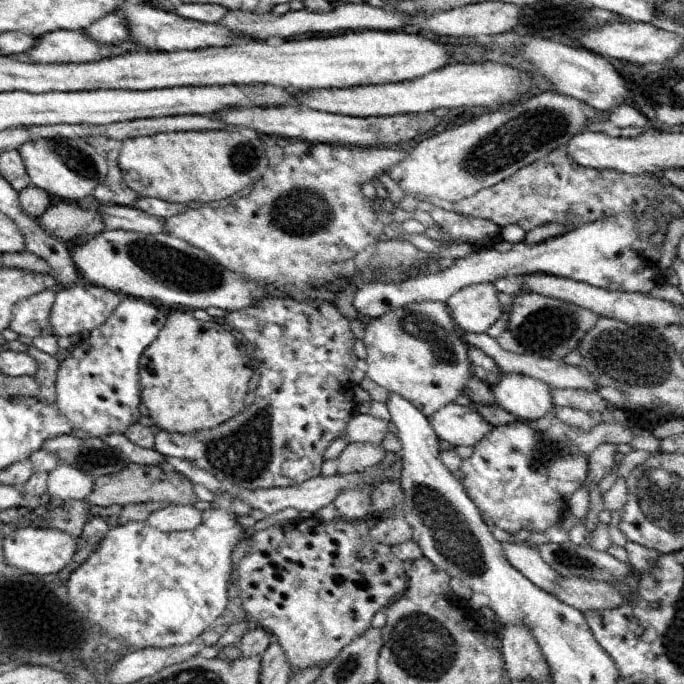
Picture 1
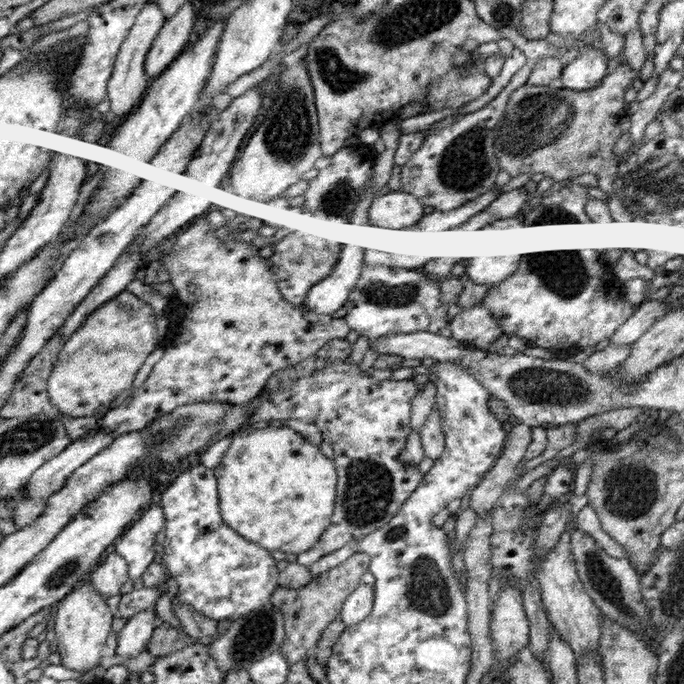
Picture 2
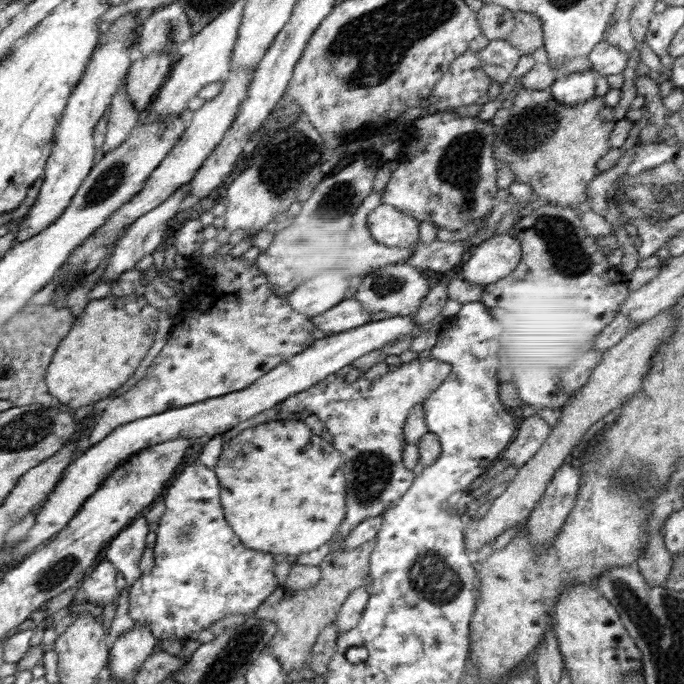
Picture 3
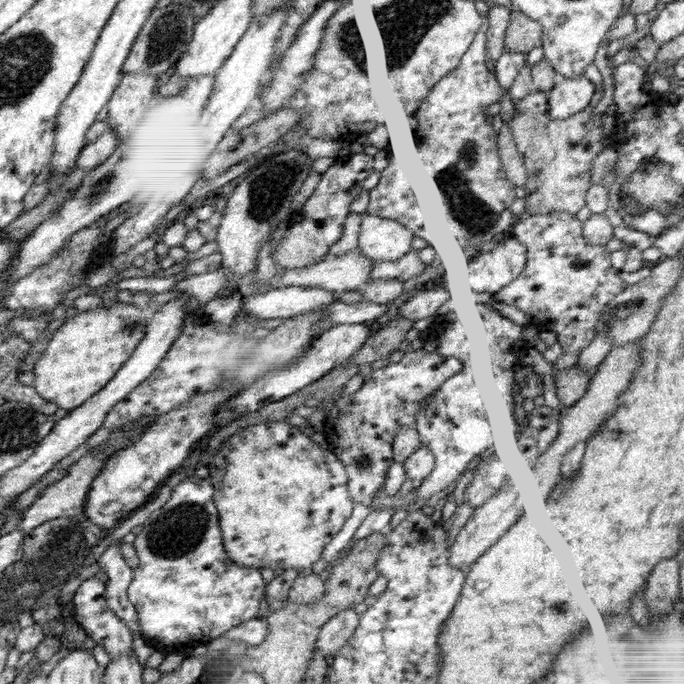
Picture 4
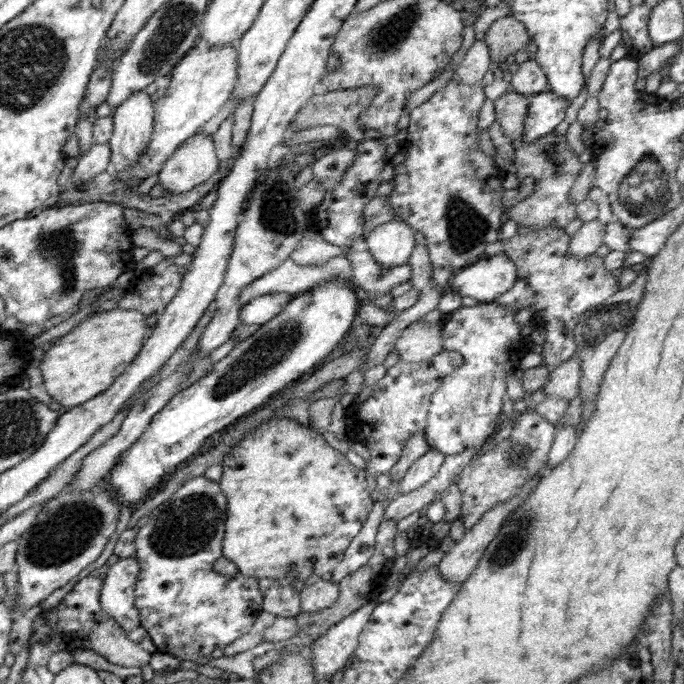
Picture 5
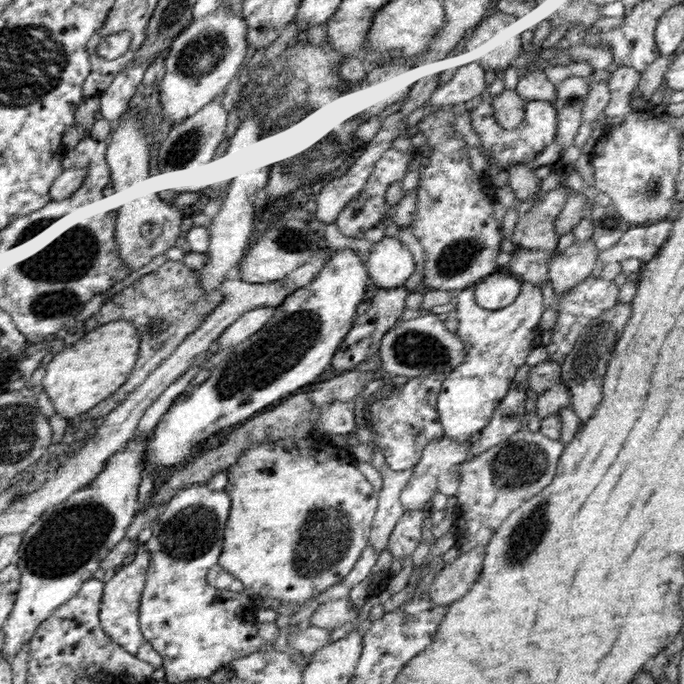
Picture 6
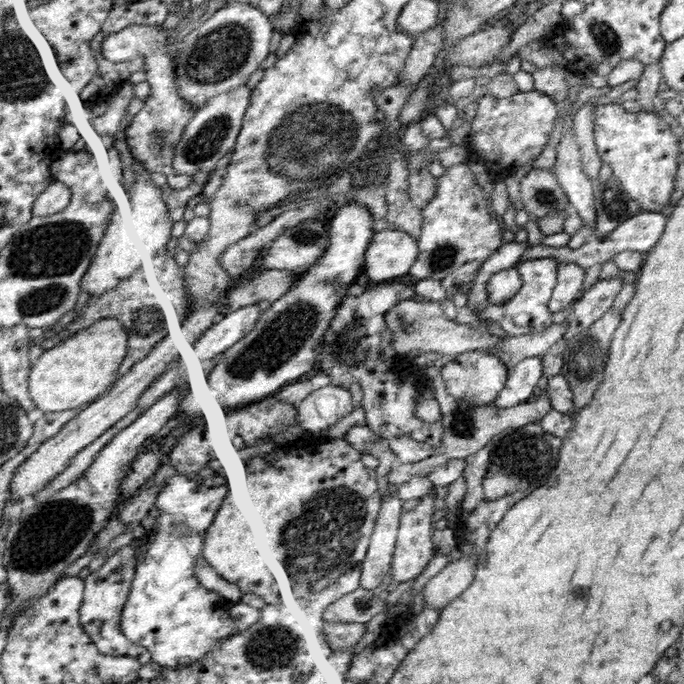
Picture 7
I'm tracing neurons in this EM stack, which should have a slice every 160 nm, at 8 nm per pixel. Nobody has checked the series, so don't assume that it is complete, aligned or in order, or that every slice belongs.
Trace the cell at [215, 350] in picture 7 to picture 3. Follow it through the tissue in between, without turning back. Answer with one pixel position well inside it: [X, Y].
[316, 296]

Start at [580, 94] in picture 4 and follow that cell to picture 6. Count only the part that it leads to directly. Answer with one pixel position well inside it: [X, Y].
[503, 146]

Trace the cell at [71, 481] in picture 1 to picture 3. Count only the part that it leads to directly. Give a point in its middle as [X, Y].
[260, 676]

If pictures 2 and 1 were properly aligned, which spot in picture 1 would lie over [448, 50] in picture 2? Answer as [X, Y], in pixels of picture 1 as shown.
[633, 238]

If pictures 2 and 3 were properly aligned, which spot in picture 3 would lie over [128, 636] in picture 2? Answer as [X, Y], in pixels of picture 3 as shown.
[129, 631]

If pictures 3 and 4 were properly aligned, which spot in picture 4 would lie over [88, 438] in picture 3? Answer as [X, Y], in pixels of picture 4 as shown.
[80, 441]

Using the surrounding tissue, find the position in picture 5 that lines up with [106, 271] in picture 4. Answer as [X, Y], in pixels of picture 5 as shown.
[117, 267]

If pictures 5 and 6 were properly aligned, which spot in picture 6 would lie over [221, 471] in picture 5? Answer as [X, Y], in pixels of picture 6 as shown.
[224, 476]

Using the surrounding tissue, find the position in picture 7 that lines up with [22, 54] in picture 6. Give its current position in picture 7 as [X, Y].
[19, 57]

